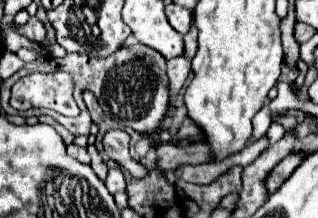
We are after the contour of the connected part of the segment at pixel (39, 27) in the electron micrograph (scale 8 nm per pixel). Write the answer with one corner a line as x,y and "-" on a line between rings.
30,17
30,21
24,27
16,27
16,31
20,31
20,35
26,35
28,39
32,39
36,43
40,43
40,39
44,39
44,35
46,35
44,25
36,17

